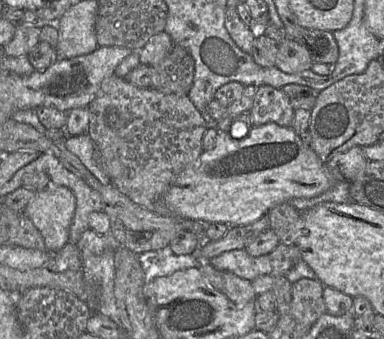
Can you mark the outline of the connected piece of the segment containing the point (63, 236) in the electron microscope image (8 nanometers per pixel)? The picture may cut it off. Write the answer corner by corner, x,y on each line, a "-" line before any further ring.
49,186
35,192
23,211
43,236
48,252
57,253
69,242
76,200
70,189

